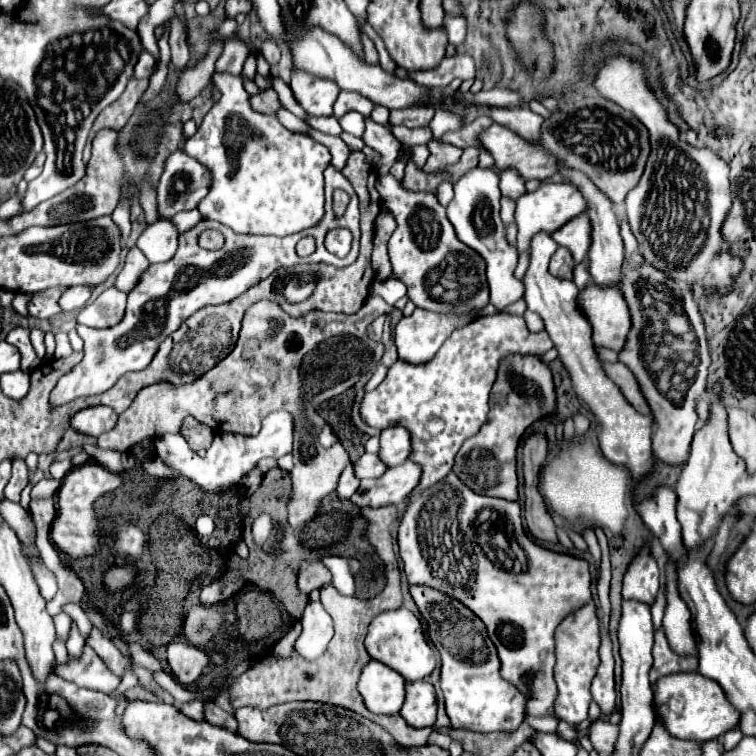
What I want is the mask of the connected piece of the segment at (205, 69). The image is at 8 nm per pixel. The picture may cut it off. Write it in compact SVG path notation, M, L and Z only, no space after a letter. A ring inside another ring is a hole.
M217 42L217 44L211 48L209 56L207 56L201 64L197 64L197 68L189 70L187 74L183 74L181 84L179 84L179 86L175 88L175 92L173 92L179 100L191 100L191 98L195 98L195 96L205 88L205 84L209 82L209 78L211 78L211 74L213 74L213 70L215 70L215 58L219 56L221 50L223 50L223 44Z

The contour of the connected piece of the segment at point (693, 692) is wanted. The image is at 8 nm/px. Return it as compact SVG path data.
M699 672L673 674L661 678L653 688L653 694L655 694L653 702L665 722L665 728L669 730L669 734L681 740L697 740L697 742L717 740L725 732L737 728L737 718L741 718L741 714L737 714L737 710L729 706L729 700L725 698L725 692L721 692L721 686L717 686L717 682L713 682L711 678L701 676Z

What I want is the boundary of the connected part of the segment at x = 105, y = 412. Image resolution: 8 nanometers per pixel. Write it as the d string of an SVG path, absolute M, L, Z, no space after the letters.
M91 406L71 418L71 426L83 434L99 436L117 424L119 414L111 406Z

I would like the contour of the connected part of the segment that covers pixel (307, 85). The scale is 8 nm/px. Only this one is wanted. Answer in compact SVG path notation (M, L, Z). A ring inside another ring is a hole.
M293 72L291 74L291 90L295 100L301 104L301 108L311 116L331 116L333 114L333 102L339 94L339 88L335 82L305 74L305 72Z

